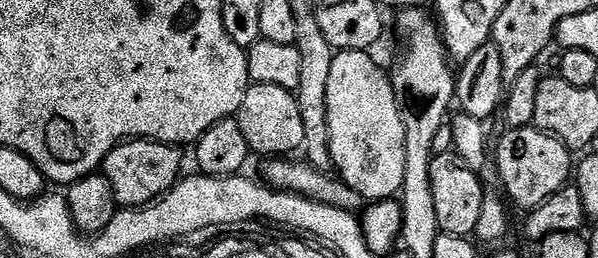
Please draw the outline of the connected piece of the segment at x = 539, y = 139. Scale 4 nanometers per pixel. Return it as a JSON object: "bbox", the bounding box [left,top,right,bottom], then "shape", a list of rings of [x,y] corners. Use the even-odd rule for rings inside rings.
{"bbox":[495,126,575,210],"shape":[[[532,126],[511,128],[502,133],[497,150],[495,144],[495,172],[497,168],[497,176],[502,184],[500,187],[511,204],[513,199],[515,207],[522,210],[537,208],[570,183],[575,160],[574,157],[569,157],[572,156],[570,149],[563,142],[559,142],[559,138]]]}

